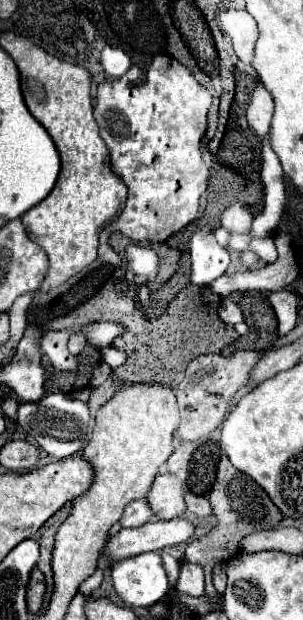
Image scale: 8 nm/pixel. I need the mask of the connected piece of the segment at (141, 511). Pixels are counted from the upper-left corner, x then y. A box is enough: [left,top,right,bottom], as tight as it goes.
[120,499,152,527]

